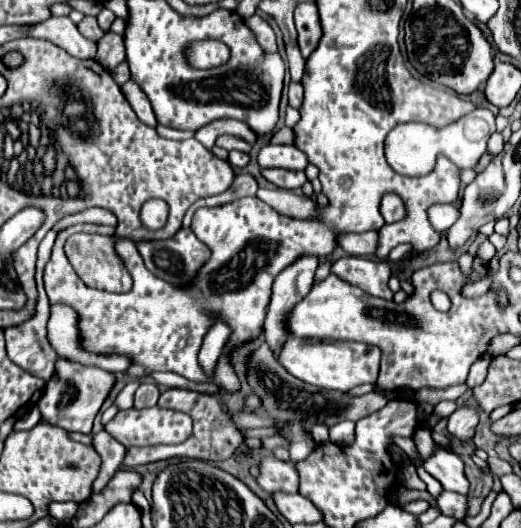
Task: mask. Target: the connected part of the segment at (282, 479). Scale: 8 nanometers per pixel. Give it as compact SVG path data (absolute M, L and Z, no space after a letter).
M263 457L261 465L259 465L261 473L257 477L257 483L263 491L267 493L275 493L275 491L283 491L283 493L297 493L297 471L293 463L285 463L279 461L275 457Z

